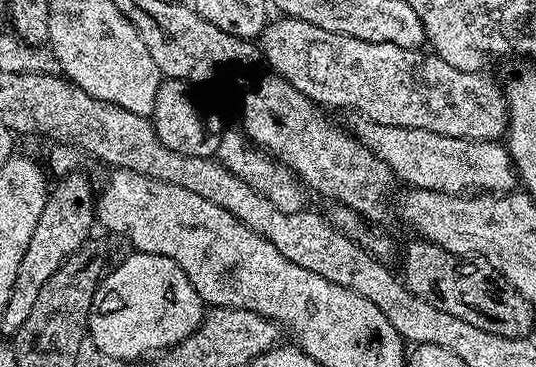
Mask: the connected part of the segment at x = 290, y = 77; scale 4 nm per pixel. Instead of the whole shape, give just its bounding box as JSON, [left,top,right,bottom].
[259,16,511,142]

